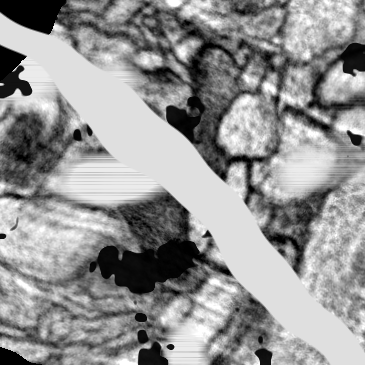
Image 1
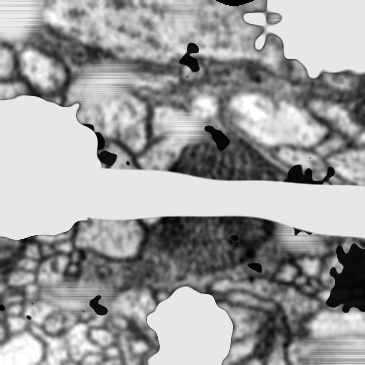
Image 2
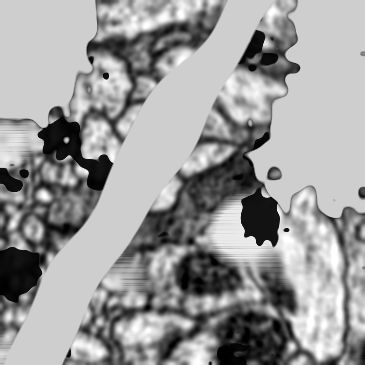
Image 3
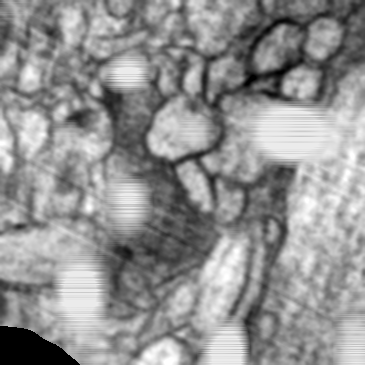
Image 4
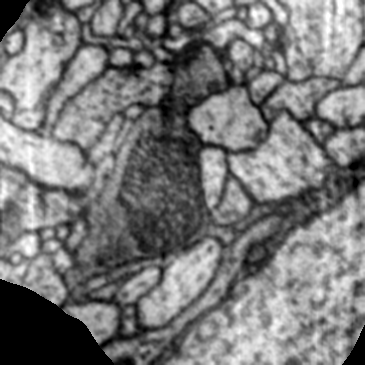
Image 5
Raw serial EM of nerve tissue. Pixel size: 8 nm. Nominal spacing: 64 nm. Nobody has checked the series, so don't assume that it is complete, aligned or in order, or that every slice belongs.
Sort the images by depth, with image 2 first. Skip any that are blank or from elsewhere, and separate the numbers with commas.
2, 5, 4, 1, 3

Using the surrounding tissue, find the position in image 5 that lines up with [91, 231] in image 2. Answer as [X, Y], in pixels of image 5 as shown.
[241, 105]

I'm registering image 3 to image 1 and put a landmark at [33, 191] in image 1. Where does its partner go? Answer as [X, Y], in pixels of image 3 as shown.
[273, 310]

